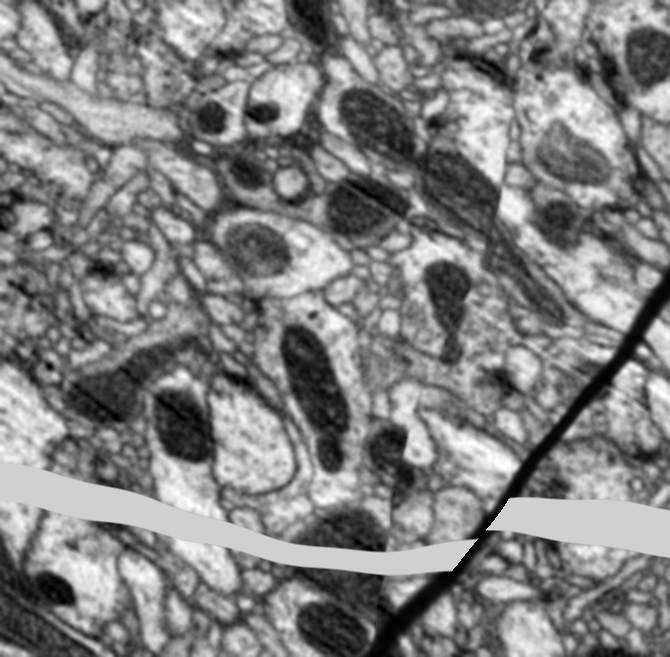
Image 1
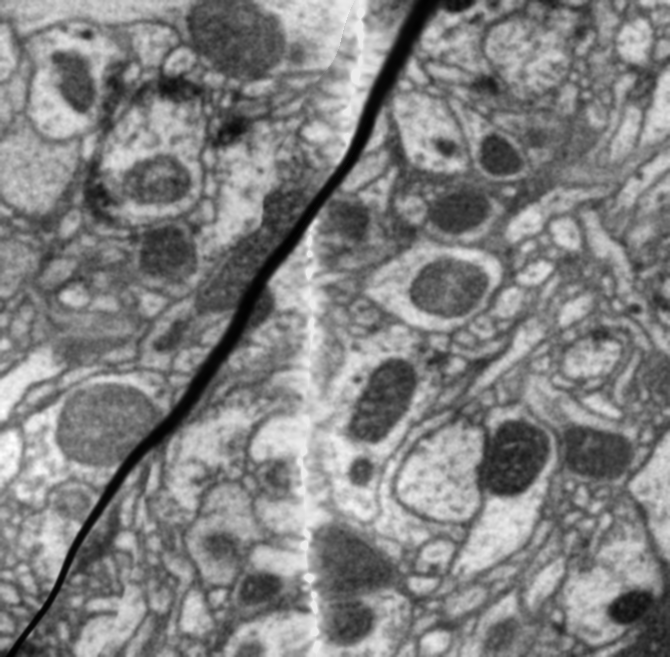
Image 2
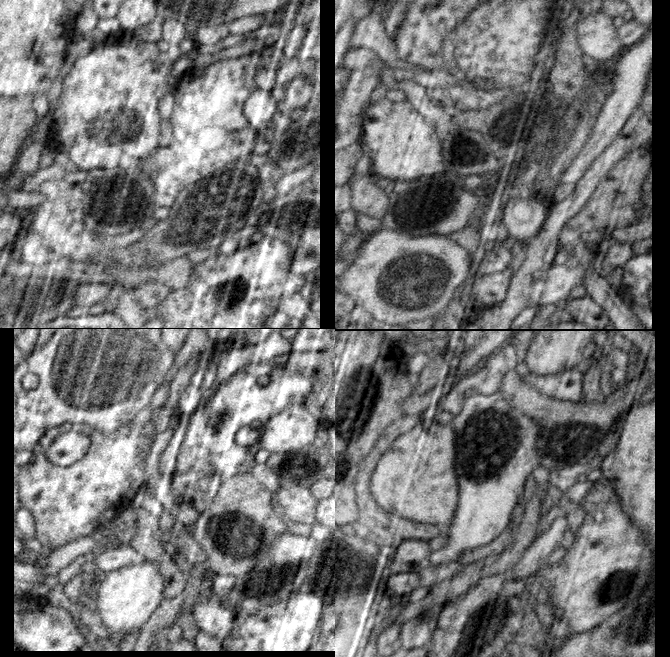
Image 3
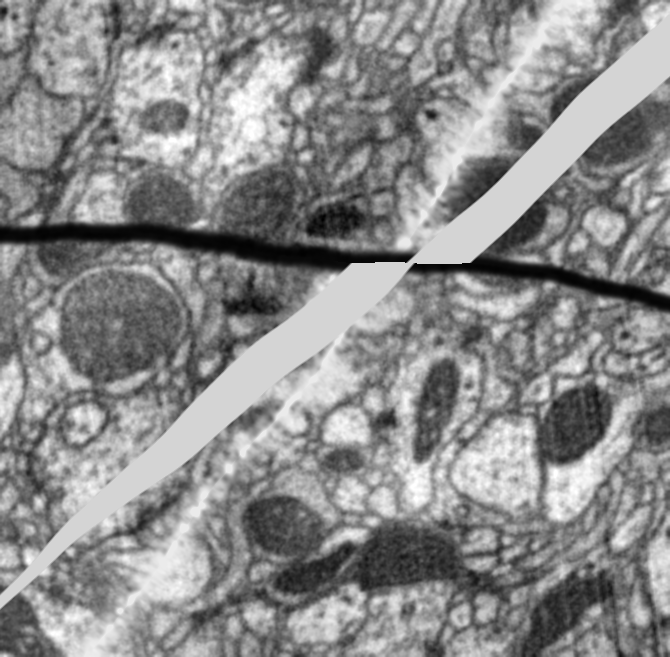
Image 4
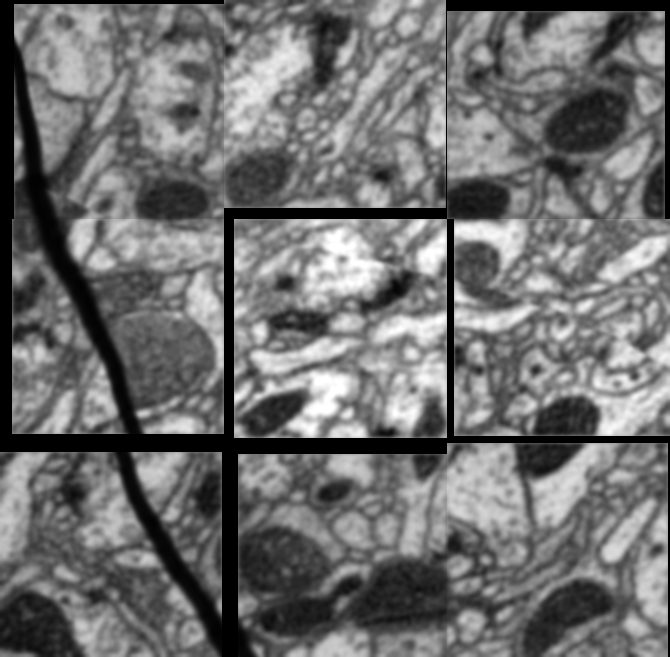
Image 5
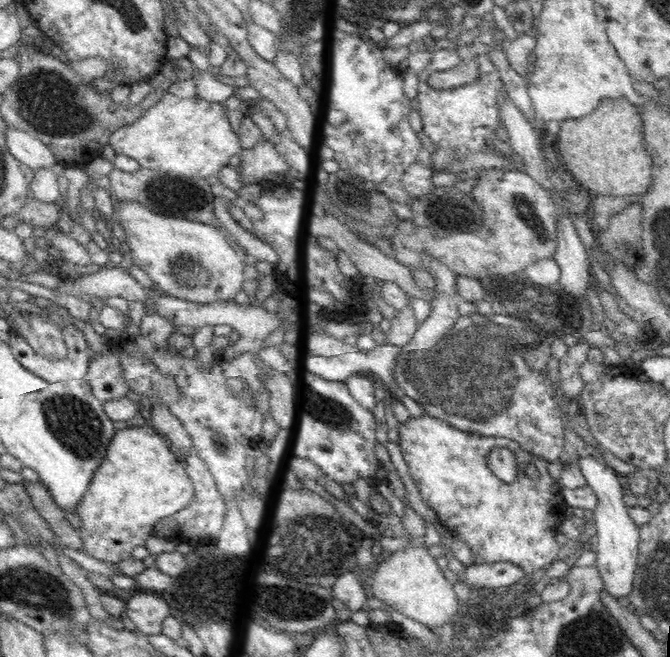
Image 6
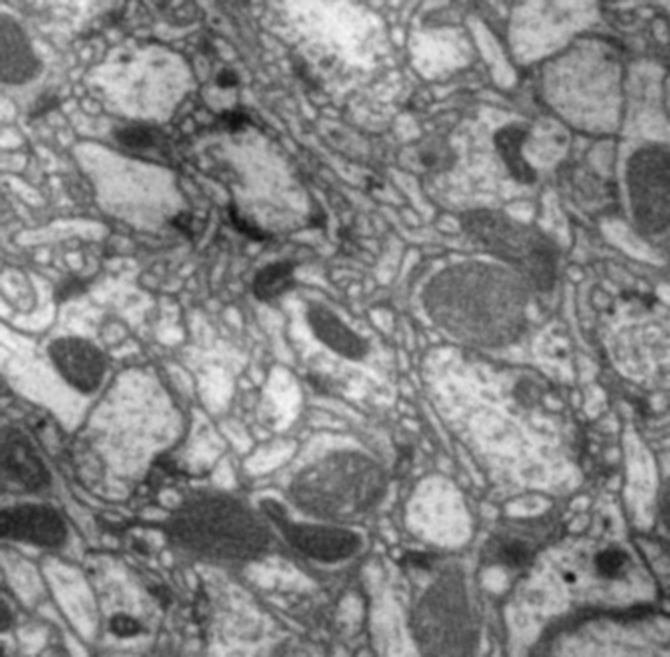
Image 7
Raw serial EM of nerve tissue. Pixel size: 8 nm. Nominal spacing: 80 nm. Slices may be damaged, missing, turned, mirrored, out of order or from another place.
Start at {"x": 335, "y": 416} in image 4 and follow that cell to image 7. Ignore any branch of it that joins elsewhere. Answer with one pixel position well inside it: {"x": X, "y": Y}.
{"x": 280, "y": 404}

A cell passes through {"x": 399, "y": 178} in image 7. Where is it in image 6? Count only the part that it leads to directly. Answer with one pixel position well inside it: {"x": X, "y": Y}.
{"x": 338, "y": 368}

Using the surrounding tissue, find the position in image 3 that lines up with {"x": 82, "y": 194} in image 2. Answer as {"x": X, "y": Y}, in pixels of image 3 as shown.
{"x": 35, "y": 143}

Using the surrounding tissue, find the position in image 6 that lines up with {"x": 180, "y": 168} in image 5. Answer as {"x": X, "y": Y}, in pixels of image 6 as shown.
{"x": 454, "y": 176}

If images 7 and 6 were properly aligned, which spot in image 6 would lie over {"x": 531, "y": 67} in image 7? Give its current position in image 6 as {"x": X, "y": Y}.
{"x": 552, "y": 130}

